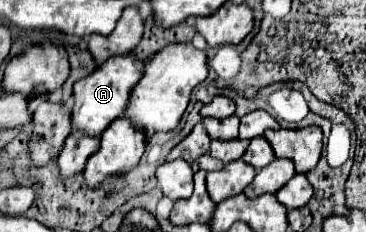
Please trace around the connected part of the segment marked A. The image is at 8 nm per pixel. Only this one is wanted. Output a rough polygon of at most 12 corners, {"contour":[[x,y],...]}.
{"contour":[[114,56],[74,84],[72,128],[100,136],[142,74]]}

